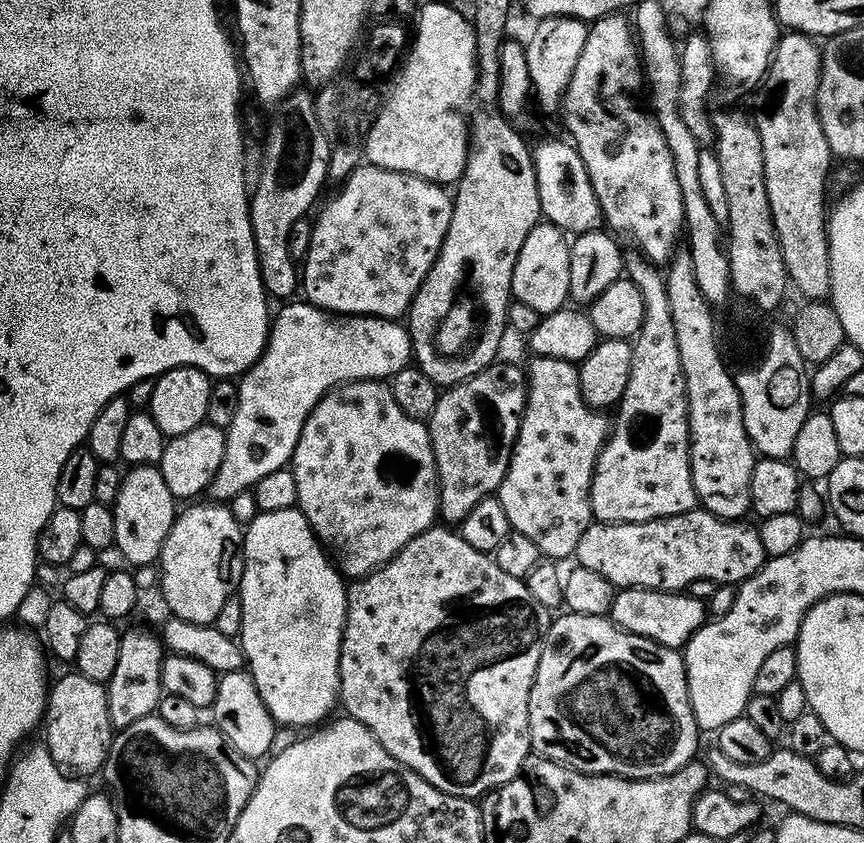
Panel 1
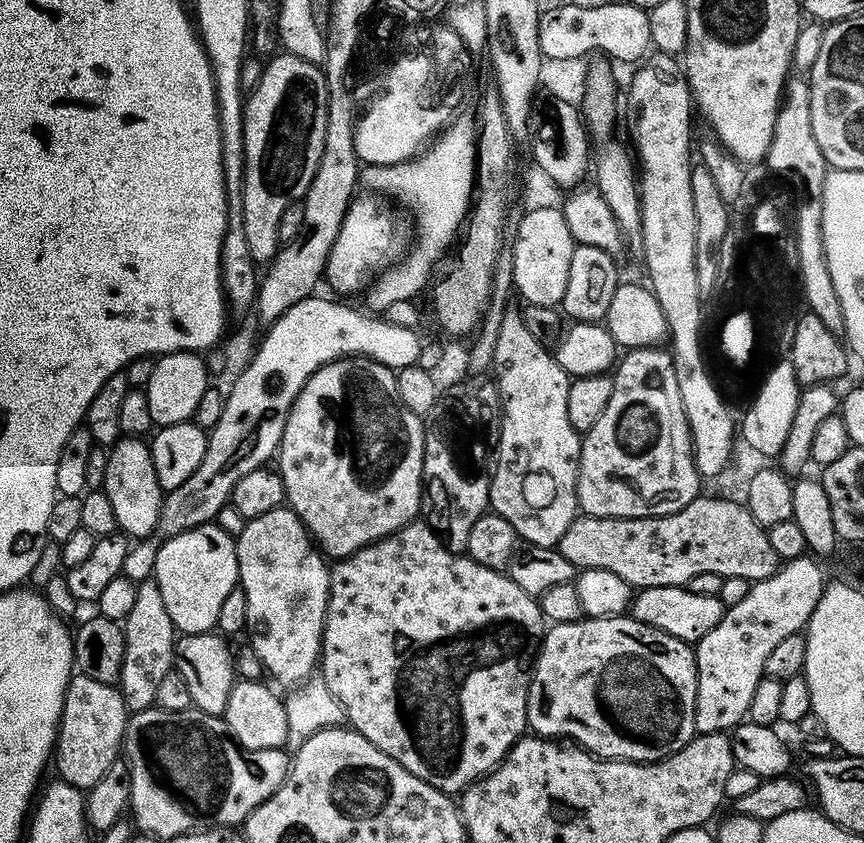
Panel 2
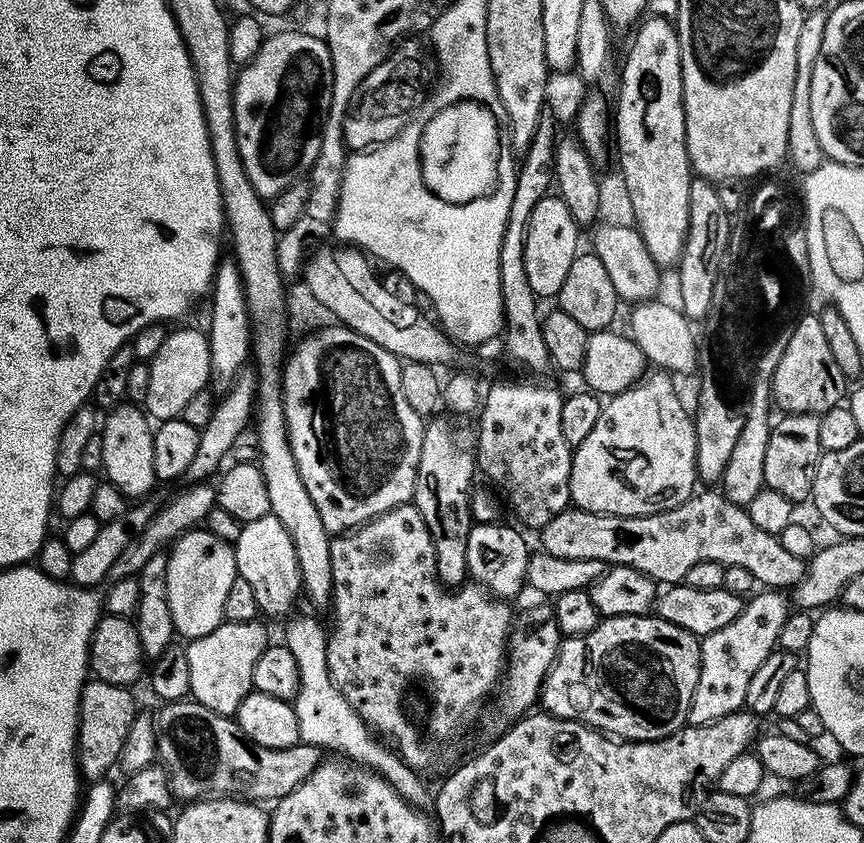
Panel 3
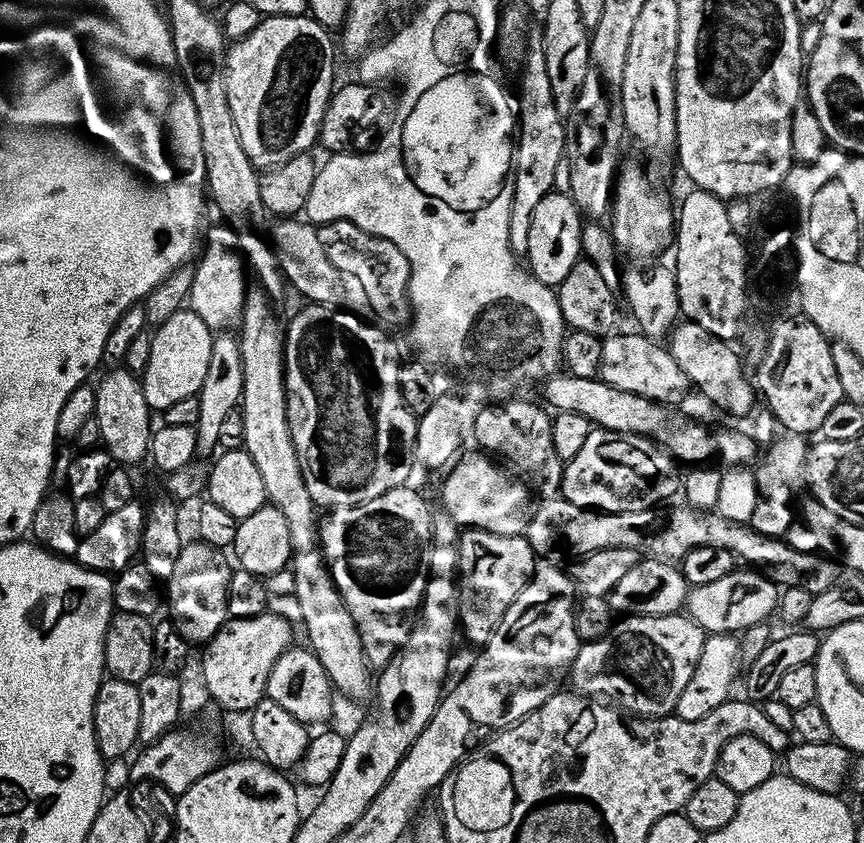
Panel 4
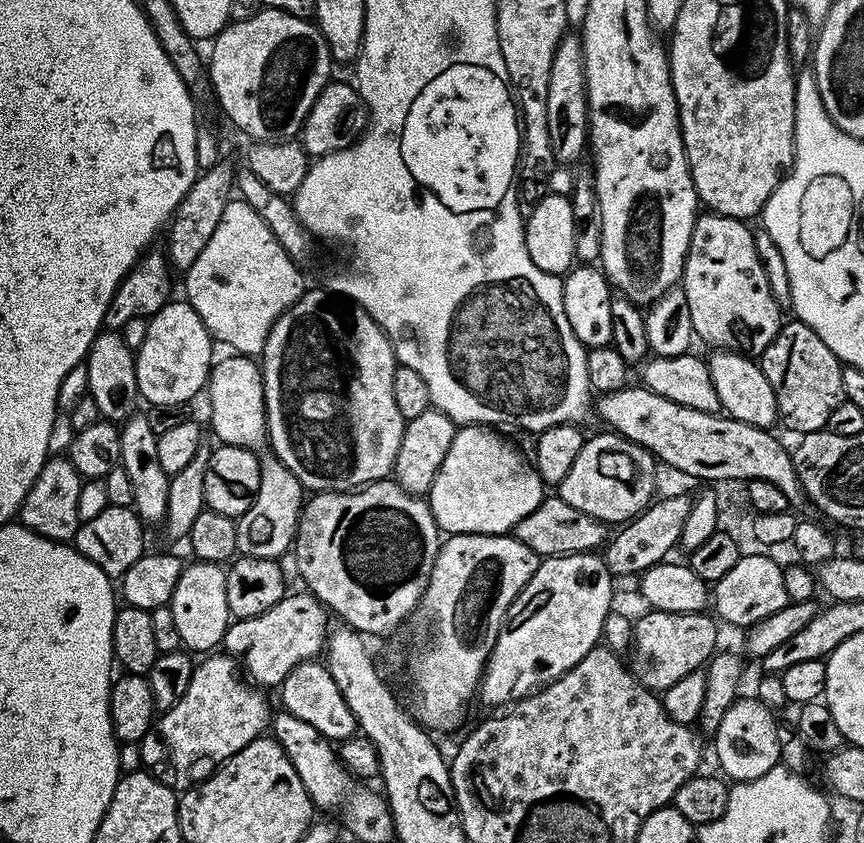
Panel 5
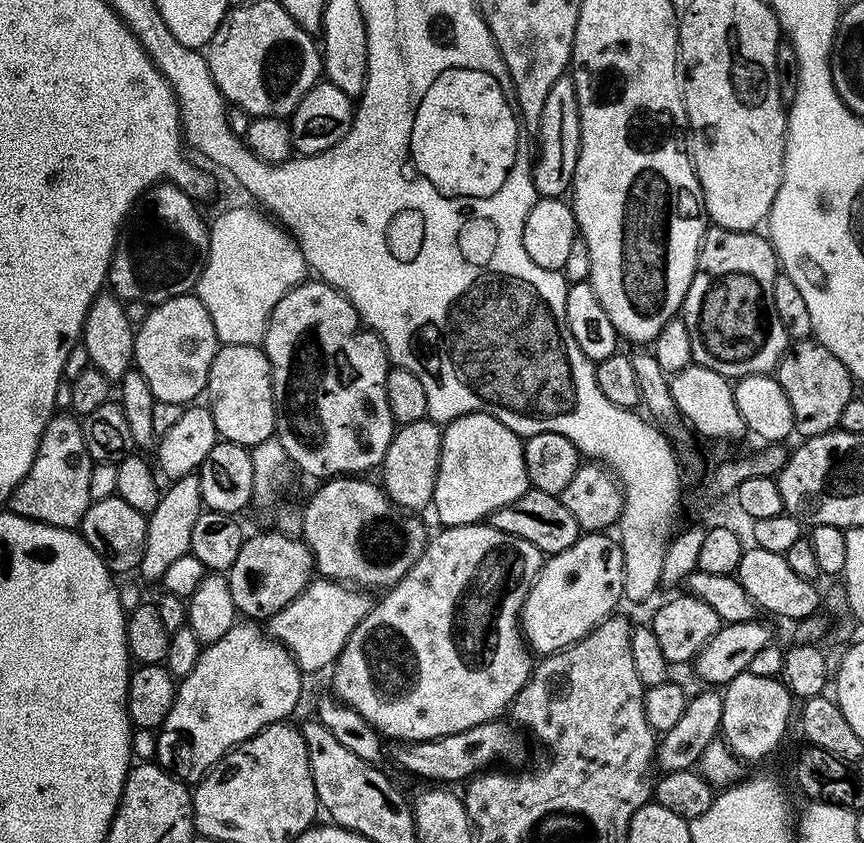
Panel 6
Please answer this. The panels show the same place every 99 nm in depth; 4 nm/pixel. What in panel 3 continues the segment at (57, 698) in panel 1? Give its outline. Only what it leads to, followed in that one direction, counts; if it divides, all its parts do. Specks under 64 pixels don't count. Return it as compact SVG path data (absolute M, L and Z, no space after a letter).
M95 678L85 683L80 695L80 721L76 727L76 762L85 781L103 780L111 768L117 767L126 734L130 734L130 726L138 714L136 700L130 693L128 688Z

